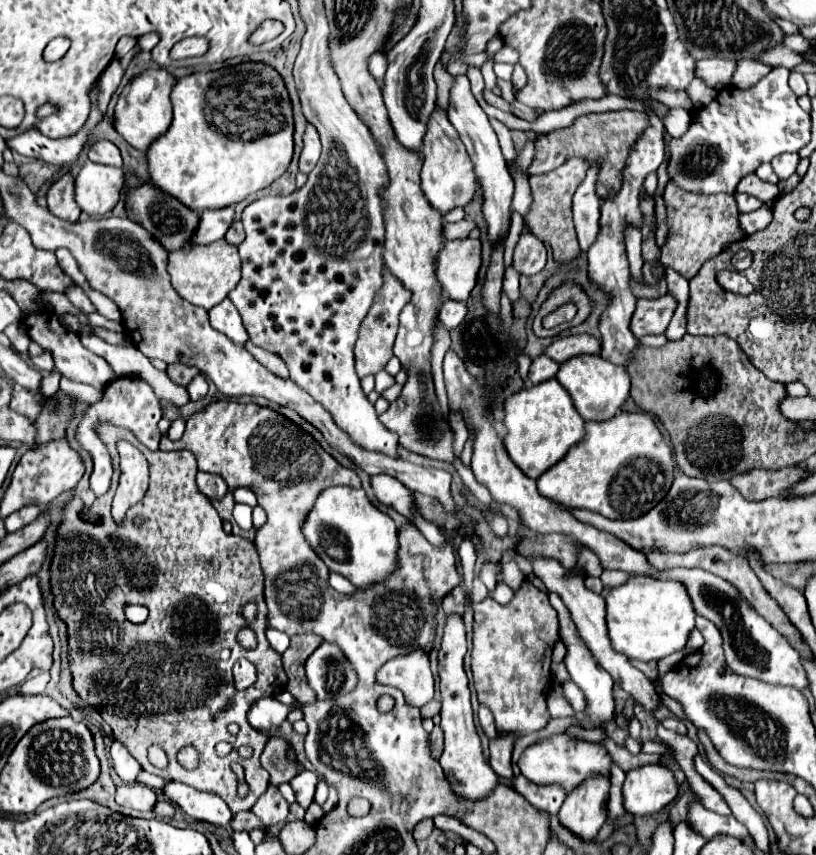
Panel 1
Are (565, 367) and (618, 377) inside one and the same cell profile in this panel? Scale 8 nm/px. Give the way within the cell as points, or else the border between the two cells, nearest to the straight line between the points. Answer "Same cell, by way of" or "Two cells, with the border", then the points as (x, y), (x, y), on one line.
Same cell, by way of (600, 380)

